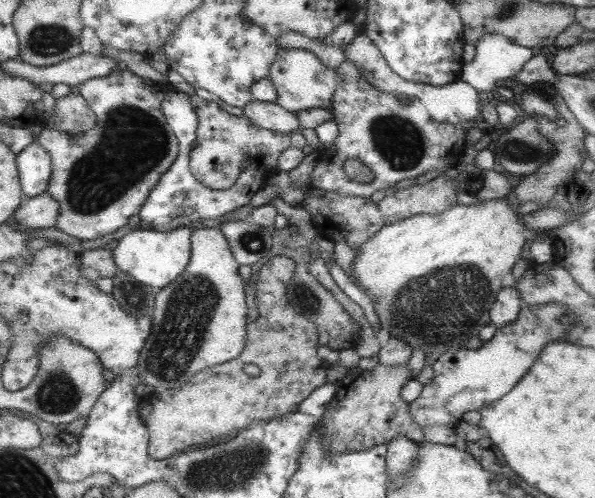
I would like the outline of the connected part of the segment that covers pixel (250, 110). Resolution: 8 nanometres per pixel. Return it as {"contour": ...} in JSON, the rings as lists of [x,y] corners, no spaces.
{"contour":[[[253,99],[242,109],[245,117],[252,123],[275,133],[291,135],[301,127],[298,114],[291,113],[276,103],[264,103]]]}

